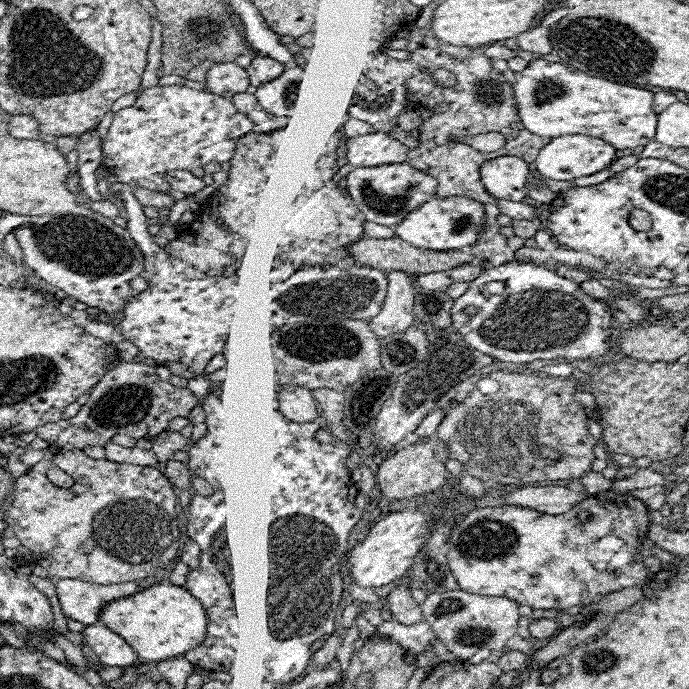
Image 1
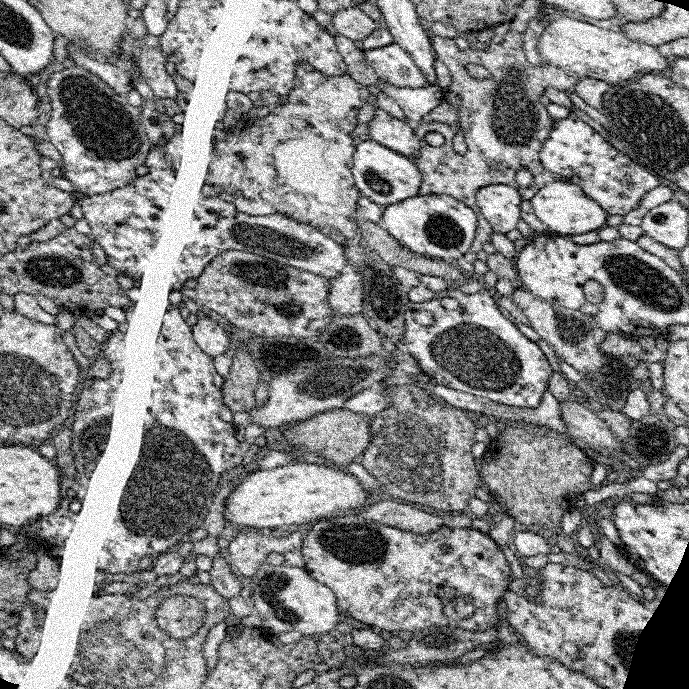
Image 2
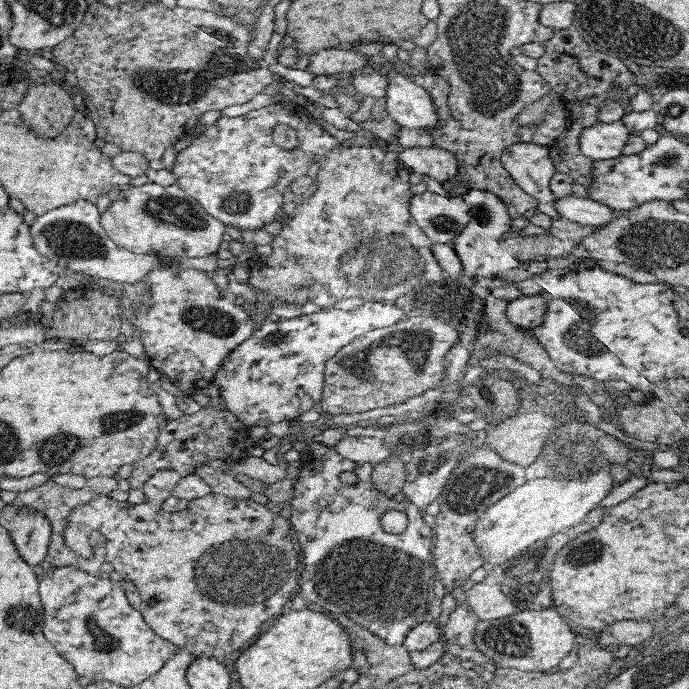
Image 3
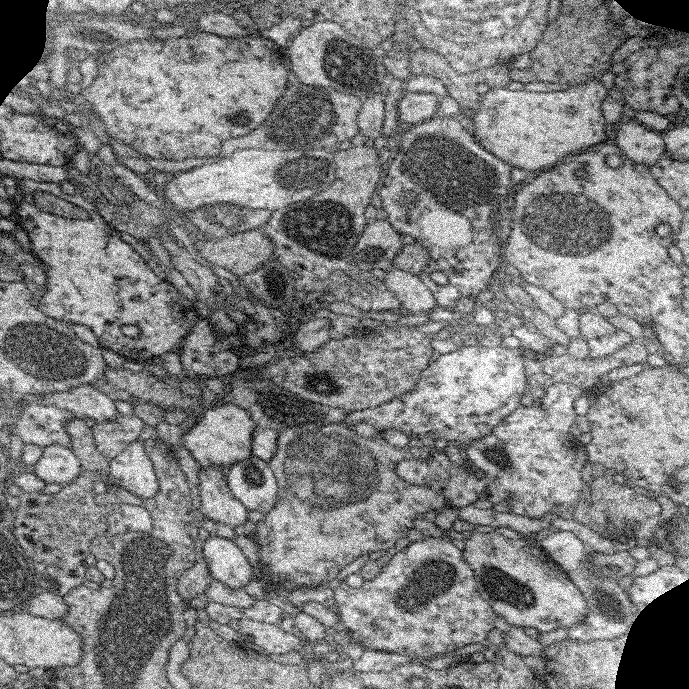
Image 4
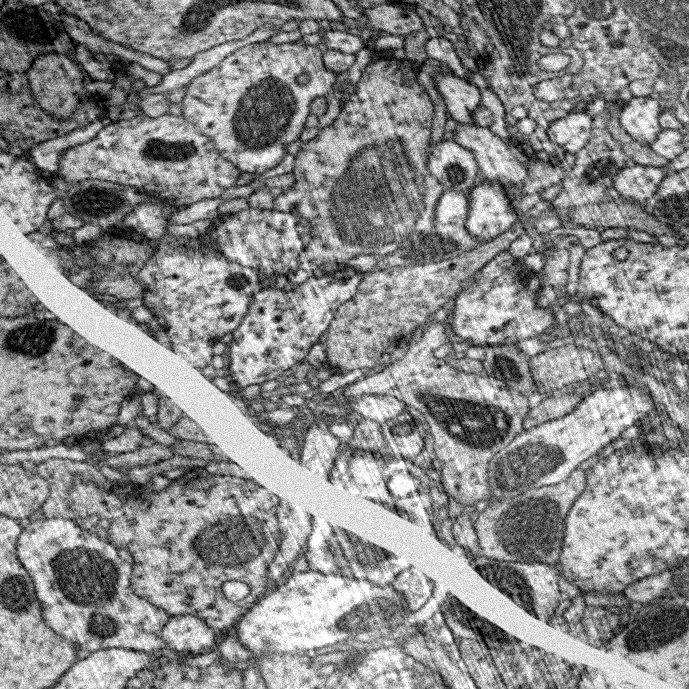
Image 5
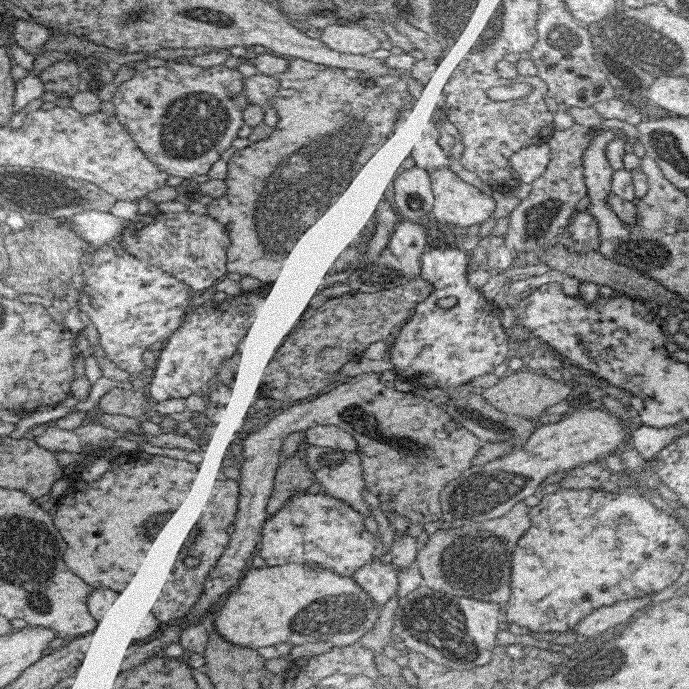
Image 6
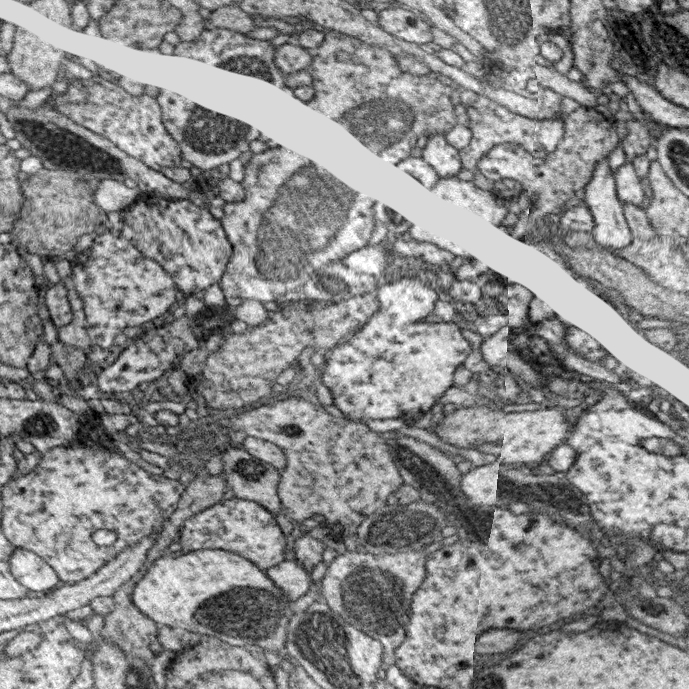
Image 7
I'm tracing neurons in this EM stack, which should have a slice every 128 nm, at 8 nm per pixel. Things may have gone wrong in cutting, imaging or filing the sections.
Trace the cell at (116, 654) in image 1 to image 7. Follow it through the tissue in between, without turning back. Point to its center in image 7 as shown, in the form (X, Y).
(31, 570)

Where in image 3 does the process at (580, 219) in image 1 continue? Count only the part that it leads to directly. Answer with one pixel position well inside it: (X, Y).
(657, 173)

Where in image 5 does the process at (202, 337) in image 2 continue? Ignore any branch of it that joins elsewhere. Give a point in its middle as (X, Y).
(379, 408)

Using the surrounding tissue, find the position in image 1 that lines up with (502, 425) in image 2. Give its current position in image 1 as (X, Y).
(594, 379)

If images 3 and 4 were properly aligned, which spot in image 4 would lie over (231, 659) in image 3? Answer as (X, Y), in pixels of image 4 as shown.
(612, 149)

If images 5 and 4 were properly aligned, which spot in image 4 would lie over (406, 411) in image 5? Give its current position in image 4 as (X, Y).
(380, 264)

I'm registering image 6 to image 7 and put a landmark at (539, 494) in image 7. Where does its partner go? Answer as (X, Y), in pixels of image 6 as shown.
(625, 480)

